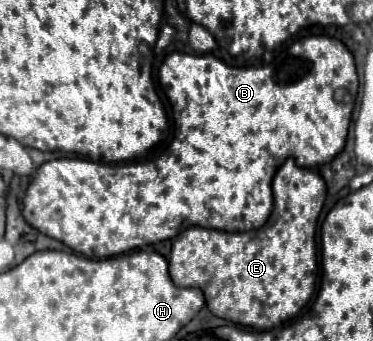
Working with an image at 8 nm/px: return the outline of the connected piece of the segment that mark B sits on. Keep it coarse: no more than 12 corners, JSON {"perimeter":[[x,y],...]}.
{"perimeter":[[329,36],[173,52],[151,162],[43,162],[23,218],[87,258],[261,228],[357,96]]}

